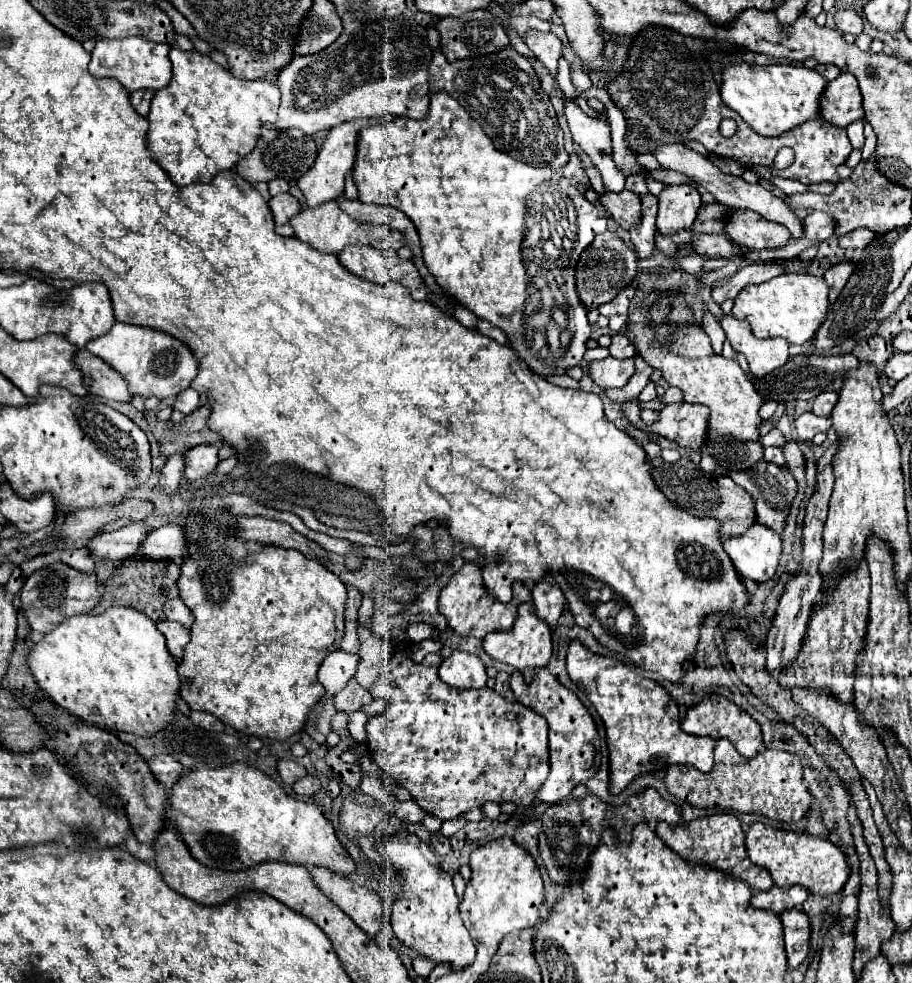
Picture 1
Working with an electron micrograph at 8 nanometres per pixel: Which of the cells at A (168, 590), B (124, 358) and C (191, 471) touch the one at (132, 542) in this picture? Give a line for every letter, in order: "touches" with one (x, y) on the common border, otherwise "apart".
A: touches (116, 559)
B: apart
C: apart

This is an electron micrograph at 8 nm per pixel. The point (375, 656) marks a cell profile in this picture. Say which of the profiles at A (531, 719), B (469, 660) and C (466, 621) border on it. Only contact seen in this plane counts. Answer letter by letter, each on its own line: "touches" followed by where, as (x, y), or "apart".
A: touches (379, 670)
B: apart
C: apart

